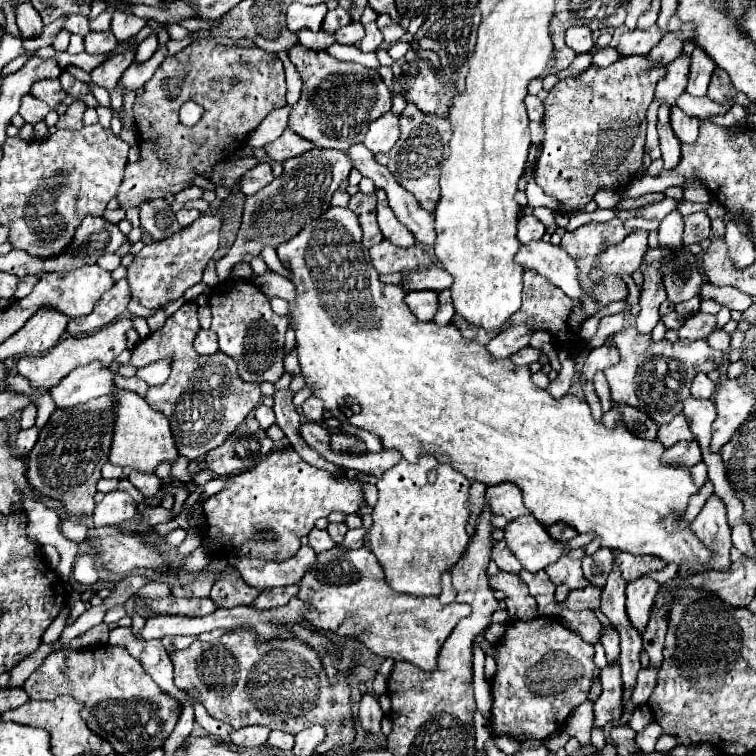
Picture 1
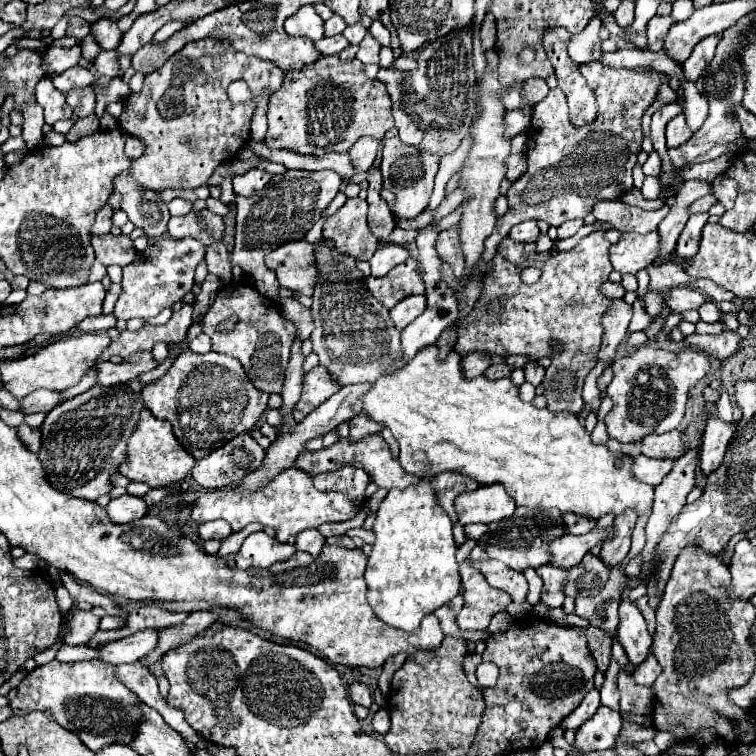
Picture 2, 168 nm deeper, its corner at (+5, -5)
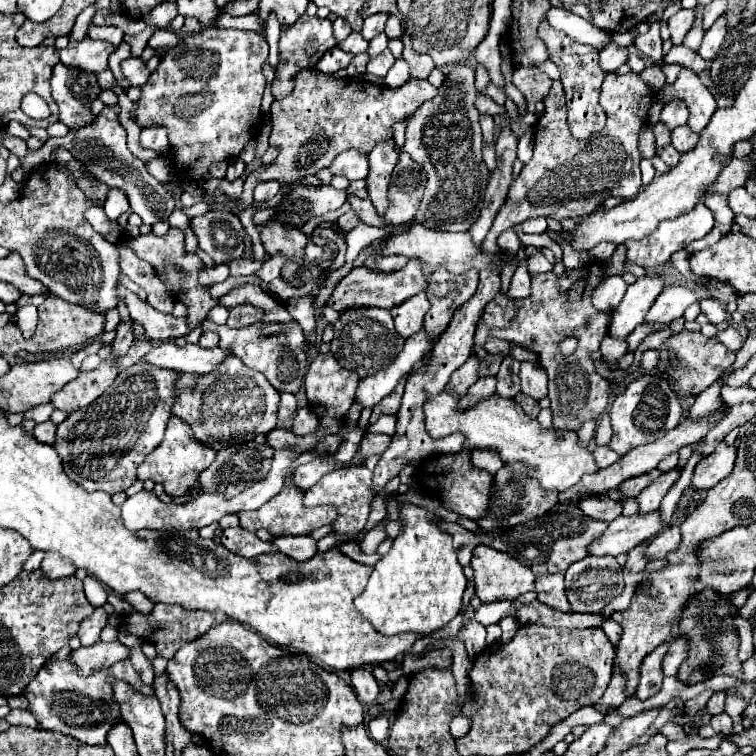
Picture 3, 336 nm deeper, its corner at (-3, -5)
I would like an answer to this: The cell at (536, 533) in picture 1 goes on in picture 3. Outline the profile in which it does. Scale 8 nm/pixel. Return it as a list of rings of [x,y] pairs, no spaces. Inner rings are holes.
[[[652,512],[646,516],[618,516],[608,524],[608,530],[596,540],[588,544],[588,556],[618,556],[622,552],[630,552],[636,544],[646,538],[656,536],[662,530],[660,514]]]

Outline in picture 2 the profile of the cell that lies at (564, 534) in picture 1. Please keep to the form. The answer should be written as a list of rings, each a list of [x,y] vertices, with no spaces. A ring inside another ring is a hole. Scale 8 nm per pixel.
[[[566,512],[564,514],[564,522],[566,522],[566,530],[568,534],[586,534],[590,532],[594,526],[596,526],[596,520],[588,518],[588,516],[580,516],[580,514],[572,514],[572,512]]]

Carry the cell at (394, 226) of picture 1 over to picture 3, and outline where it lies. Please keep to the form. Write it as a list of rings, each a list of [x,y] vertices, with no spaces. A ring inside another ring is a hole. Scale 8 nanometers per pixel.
[[[394,140],[380,142],[368,154],[368,158],[370,158],[370,174],[366,178],[368,194],[370,194],[370,200],[372,200],[372,204],[380,216],[384,216],[388,212],[388,206],[390,206],[388,186],[390,186],[392,170],[398,162],[398,152],[394,150],[394,146],[396,146]]]

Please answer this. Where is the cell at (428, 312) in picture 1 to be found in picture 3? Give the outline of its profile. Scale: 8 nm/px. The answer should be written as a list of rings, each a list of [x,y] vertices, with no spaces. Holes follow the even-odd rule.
[[[424,292],[408,298],[400,306],[392,308],[390,312],[392,312],[392,318],[394,318],[396,332],[402,338],[408,338],[414,332],[418,332],[420,326],[424,324],[424,316],[426,316],[428,308],[430,308],[430,302],[428,302],[428,298],[426,298]]]

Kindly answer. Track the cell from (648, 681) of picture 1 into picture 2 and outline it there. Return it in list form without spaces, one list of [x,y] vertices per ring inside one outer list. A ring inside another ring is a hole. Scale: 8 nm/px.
[[[650,654],[650,656],[648,656],[648,658],[634,670],[632,678],[634,678],[634,682],[640,684],[640,686],[652,686],[660,672],[662,672],[662,668],[660,668],[656,656]]]

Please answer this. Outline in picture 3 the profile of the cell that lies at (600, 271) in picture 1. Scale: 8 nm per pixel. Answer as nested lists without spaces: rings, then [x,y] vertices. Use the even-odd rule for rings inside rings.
[[[696,206],[692,212],[676,218],[676,220],[666,220],[662,222],[654,234],[642,238],[642,240],[628,240],[624,246],[626,246],[626,262],[632,262],[632,264],[638,264],[646,270],[654,270],[656,266],[662,266],[666,260],[670,260],[670,256],[678,250],[684,250],[692,240],[698,240],[698,238],[704,238],[714,226],[714,216],[712,212],[706,208],[706,206]]]

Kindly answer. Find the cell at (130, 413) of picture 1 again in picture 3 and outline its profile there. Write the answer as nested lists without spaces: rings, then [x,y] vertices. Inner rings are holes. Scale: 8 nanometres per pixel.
[[[170,416],[166,434],[162,444],[146,456],[146,460],[138,466],[138,480],[154,480],[156,484],[162,484],[166,494],[170,496],[182,496],[186,494],[198,480],[198,474],[216,458],[216,452],[198,442],[192,434],[192,430],[186,426],[184,420],[178,416]]]

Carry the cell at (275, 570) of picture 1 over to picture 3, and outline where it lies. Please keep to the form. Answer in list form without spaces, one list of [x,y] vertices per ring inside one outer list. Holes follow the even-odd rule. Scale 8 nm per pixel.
[[[234,526],[234,528],[226,528],[220,536],[222,544],[234,552],[234,554],[244,554],[248,558],[252,556],[258,556],[258,554],[272,554],[272,552],[278,552],[276,546],[272,546],[272,542],[262,542],[256,534],[240,528],[240,526]]]

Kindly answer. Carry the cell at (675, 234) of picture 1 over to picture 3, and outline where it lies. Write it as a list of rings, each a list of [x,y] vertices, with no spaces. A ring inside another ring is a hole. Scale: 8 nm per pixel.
[[[750,156],[746,160],[732,158],[730,164],[720,172],[716,182],[712,182],[710,186],[704,188],[704,196],[710,196],[710,194],[728,194],[728,190],[744,186],[750,168],[752,168],[752,158]]]

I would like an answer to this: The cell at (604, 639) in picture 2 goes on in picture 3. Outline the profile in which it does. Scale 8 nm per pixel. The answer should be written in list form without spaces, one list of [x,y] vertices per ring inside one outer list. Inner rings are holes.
[[[614,664],[612,680],[610,680],[604,696],[600,698],[600,702],[596,702],[596,710],[600,710],[602,714],[606,714],[610,706],[618,708],[624,700],[626,700],[626,674],[620,670],[618,664]]]

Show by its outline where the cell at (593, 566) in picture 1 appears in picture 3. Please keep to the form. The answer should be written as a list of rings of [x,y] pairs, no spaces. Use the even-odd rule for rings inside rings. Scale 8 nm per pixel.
[[[588,556],[566,570],[566,596],[572,612],[600,612],[624,588],[624,572],[614,556]]]

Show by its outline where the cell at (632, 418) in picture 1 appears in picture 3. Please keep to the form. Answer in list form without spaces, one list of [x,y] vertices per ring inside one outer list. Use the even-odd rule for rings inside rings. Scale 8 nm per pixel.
[[[598,446],[596,450],[594,450],[594,456],[596,456],[596,462],[598,462],[598,466],[600,468],[608,468],[610,464],[614,464],[620,456],[616,454],[616,452],[612,452],[608,446]]]

